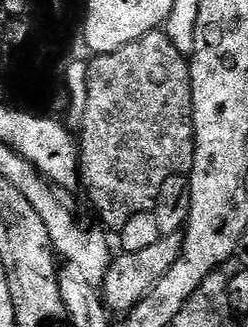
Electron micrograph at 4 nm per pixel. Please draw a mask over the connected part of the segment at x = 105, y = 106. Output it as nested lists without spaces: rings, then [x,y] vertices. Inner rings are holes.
[[[155,31],[136,39],[132,43],[122,45],[120,51],[111,53],[100,53],[89,58],[87,67],[88,95],[84,108],[84,115],[80,126],[80,140],[78,141],[78,175],[81,188],[86,188],[98,217],[103,221],[101,224],[107,230],[121,231],[124,223],[132,219],[132,215],[149,213],[156,203],[156,195],[160,195],[160,187],[173,177],[180,177],[189,174],[194,162],[194,108],[192,107],[192,83],[190,82],[190,63],[180,51],[172,45],[172,39],[165,31]]]

